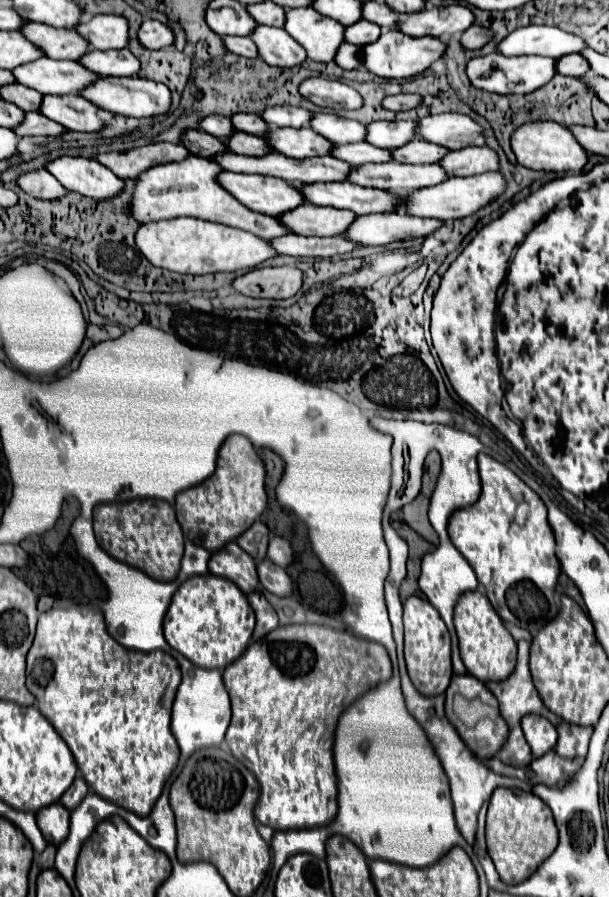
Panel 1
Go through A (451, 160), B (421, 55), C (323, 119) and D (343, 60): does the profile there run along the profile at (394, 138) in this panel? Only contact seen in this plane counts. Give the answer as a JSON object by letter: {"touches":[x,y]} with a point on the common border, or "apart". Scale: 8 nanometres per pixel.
{"A":"apart","B":"apart","C":{"touches":[366,133]},"D":"apart"}

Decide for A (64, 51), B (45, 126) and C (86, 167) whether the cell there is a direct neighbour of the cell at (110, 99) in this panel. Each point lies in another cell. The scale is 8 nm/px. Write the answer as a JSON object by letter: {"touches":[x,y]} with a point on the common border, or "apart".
{"A":"apart","B":"apart","C":"apart"}

